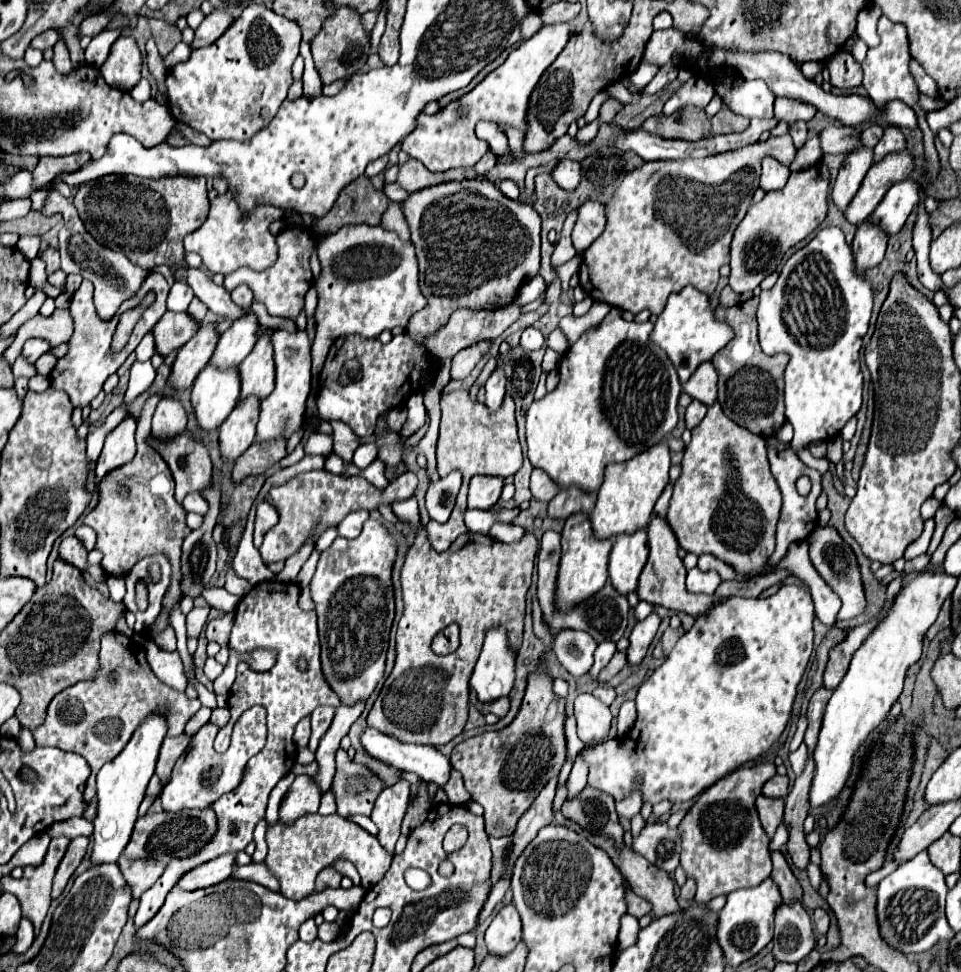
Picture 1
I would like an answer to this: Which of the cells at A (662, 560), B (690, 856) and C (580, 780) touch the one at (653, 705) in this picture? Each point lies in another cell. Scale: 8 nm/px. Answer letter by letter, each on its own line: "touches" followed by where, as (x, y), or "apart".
A: touches (708, 608)
B: touches (723, 776)
C: touches (586, 767)

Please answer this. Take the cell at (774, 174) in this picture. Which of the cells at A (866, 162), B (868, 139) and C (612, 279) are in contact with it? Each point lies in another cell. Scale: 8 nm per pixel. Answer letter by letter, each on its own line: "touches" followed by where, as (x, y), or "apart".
A: apart
B: apart
C: touches (775, 158)

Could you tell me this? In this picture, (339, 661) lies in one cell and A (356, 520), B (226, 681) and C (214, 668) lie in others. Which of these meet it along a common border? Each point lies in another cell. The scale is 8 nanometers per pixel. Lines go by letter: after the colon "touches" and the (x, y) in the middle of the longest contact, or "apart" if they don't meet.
A: touches (358, 534)
B: apart
C: apart

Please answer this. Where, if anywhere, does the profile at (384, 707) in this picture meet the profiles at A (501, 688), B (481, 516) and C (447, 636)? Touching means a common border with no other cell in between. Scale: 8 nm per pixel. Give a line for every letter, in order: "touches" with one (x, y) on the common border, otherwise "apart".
A: touches (482, 646)
B: touches (478, 532)
C: touches (438, 632)

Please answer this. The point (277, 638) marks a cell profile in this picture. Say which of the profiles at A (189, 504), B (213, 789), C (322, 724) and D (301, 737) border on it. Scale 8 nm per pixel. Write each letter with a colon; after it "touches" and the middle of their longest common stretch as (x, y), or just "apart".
A: apart
B: touches (230, 742)
C: touches (322, 705)
D: touches (294, 730)

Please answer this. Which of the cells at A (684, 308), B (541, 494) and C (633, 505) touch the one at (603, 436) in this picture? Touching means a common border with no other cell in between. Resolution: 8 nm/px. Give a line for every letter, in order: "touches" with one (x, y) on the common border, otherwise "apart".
A: touches (665, 354)
B: touches (548, 475)
C: touches (625, 461)

